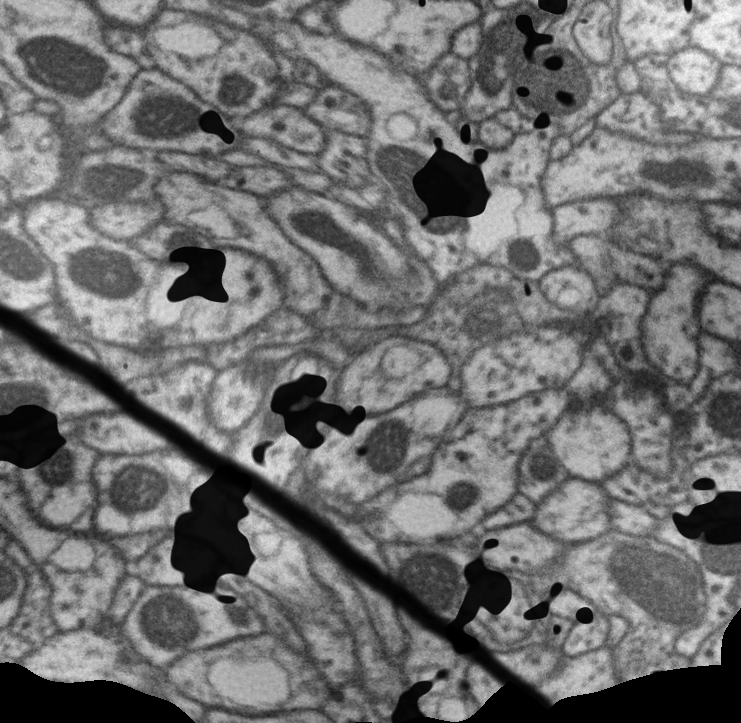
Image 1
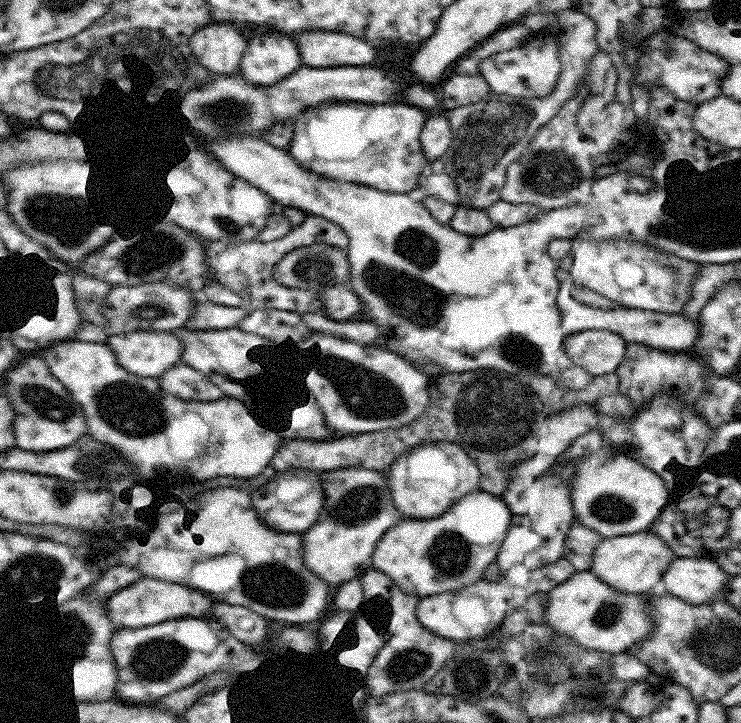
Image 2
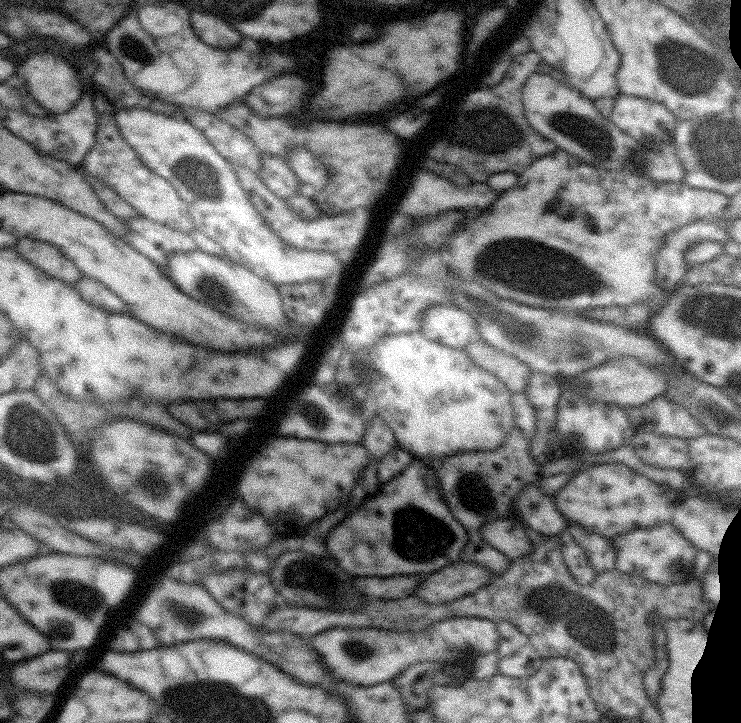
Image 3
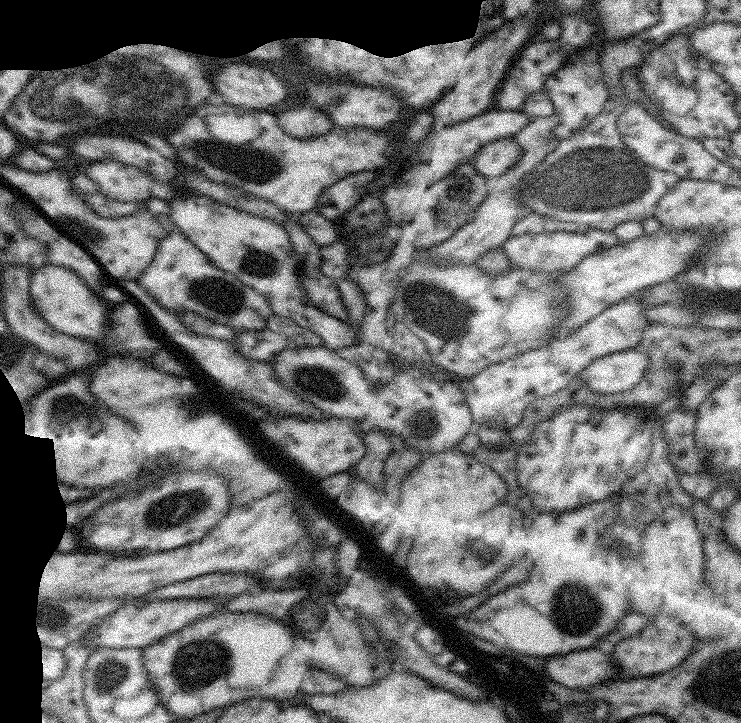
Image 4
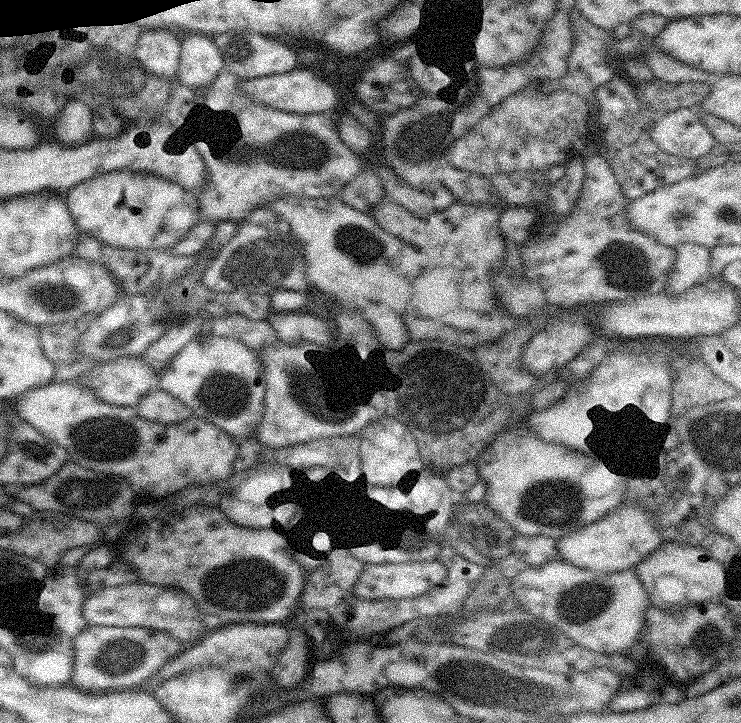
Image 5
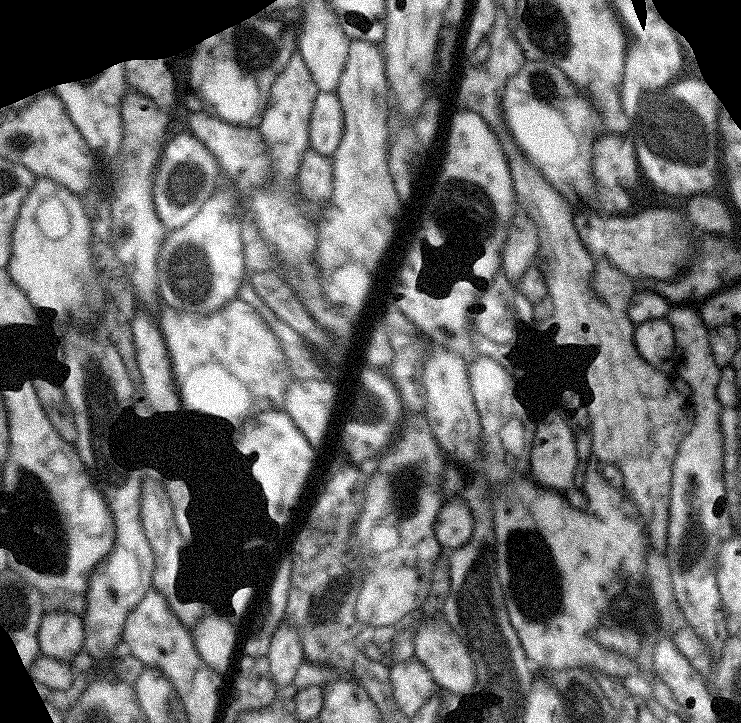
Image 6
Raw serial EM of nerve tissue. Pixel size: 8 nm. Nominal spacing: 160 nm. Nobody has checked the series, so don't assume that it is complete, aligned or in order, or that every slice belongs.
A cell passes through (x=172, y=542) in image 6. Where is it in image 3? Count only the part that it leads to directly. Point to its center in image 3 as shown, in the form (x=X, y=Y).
(x=603, y=628)

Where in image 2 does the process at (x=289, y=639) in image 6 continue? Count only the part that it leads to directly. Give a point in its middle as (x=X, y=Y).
(x=695, y=580)

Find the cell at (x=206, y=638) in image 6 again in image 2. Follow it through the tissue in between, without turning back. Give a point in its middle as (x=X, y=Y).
(x=631, y=564)

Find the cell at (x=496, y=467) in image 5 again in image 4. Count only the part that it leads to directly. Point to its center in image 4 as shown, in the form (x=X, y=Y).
(x=673, y=549)

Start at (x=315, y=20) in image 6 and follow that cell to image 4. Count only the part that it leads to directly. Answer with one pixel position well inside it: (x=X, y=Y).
(x=27, y=321)

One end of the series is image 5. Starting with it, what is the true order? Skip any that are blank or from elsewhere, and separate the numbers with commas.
5, 2, 1, 4, 3, 6

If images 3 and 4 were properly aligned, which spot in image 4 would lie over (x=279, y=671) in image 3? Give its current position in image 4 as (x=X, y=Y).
(x=489, y=709)

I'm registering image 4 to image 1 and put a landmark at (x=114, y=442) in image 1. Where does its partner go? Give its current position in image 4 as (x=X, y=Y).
(x=178, y=624)

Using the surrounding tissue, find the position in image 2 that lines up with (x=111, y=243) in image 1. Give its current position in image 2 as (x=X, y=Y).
(x=124, y=384)

